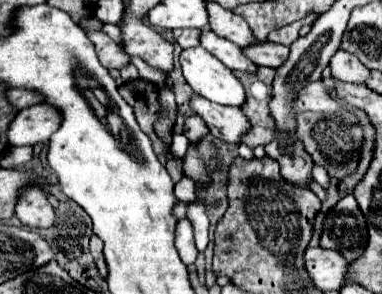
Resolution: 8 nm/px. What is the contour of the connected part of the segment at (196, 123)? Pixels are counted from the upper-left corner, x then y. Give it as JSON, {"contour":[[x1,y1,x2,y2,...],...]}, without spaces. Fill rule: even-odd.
{"contour":[[192,115,192,117,186,119,186,123,184,123,184,135,186,135,190,141,198,141,198,139,202,139,206,133,208,133,206,123,204,123,198,115]]}

